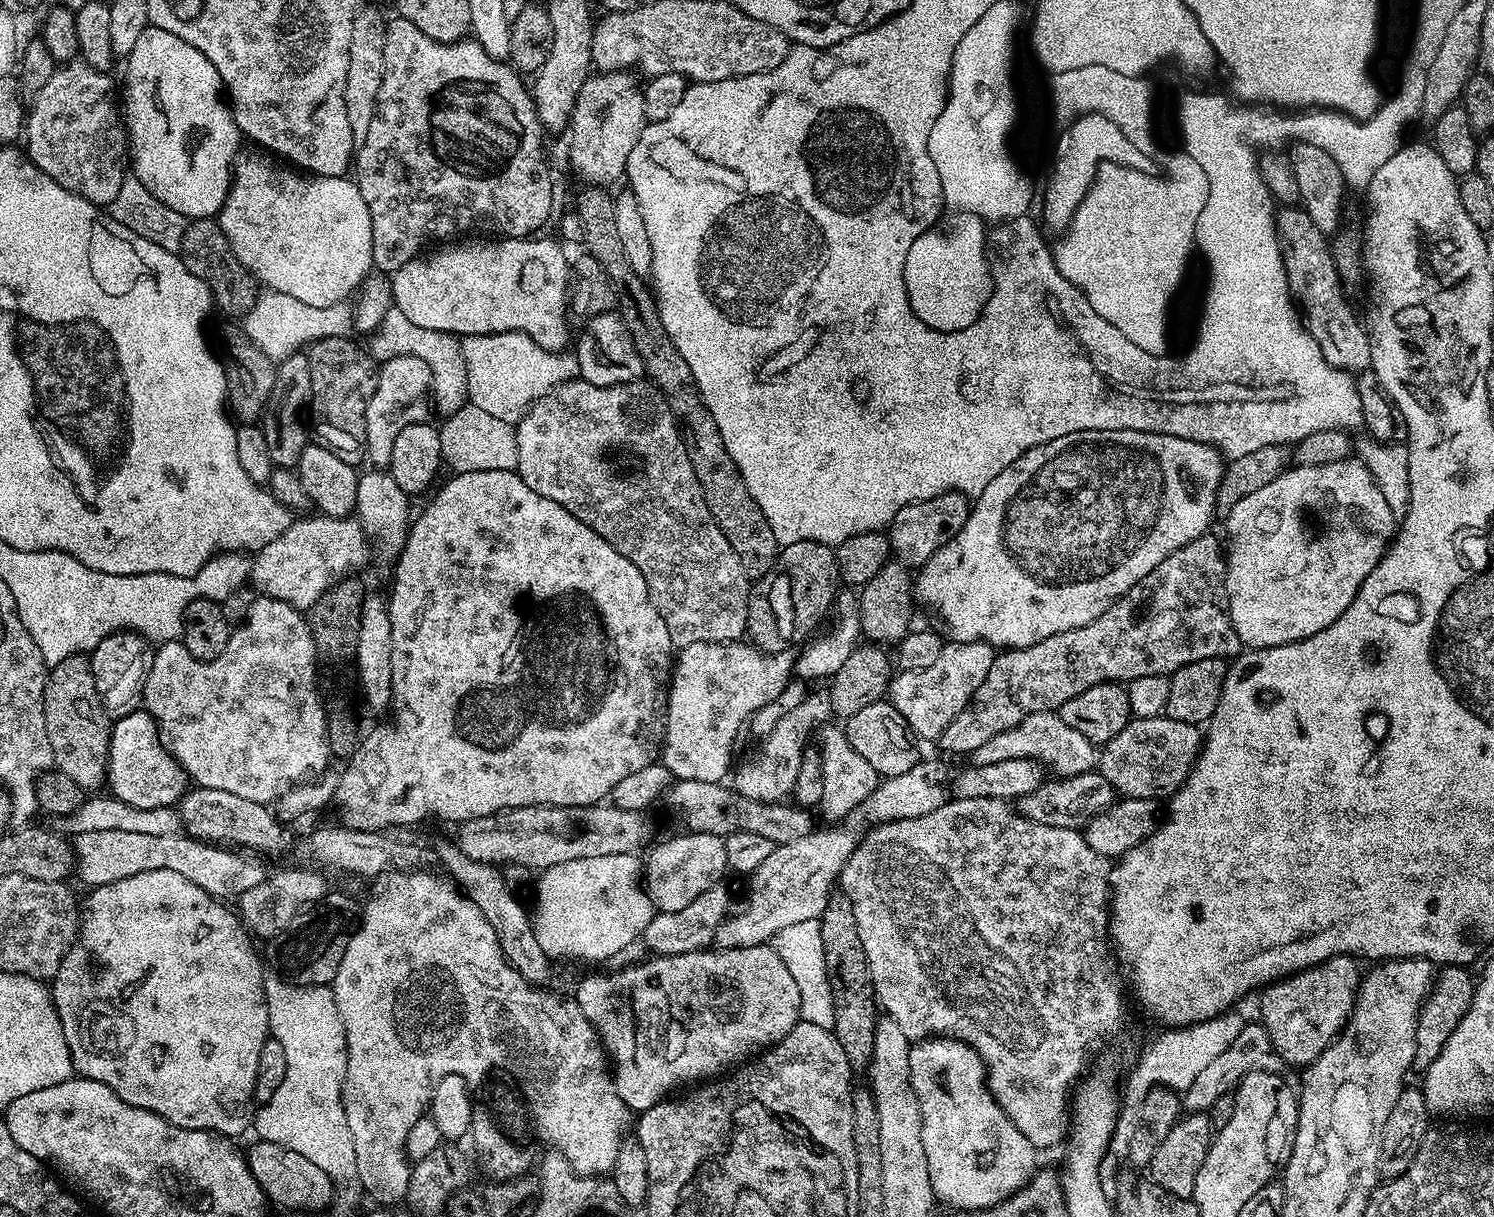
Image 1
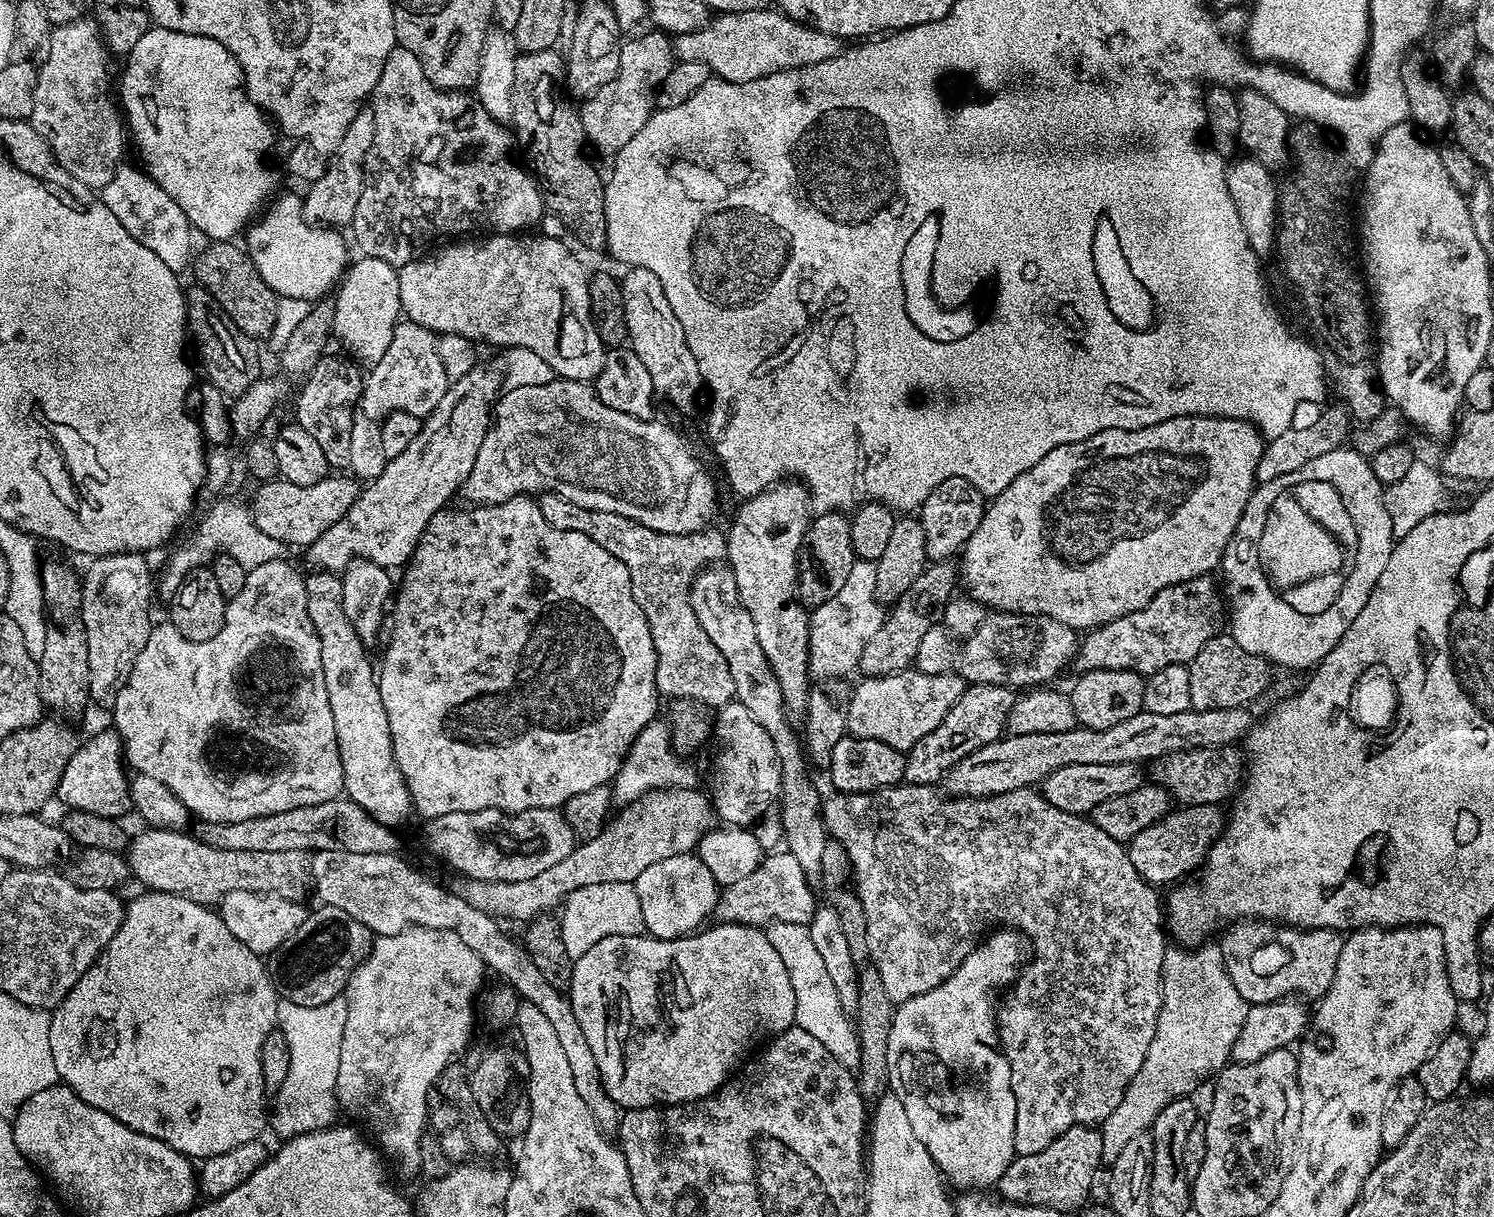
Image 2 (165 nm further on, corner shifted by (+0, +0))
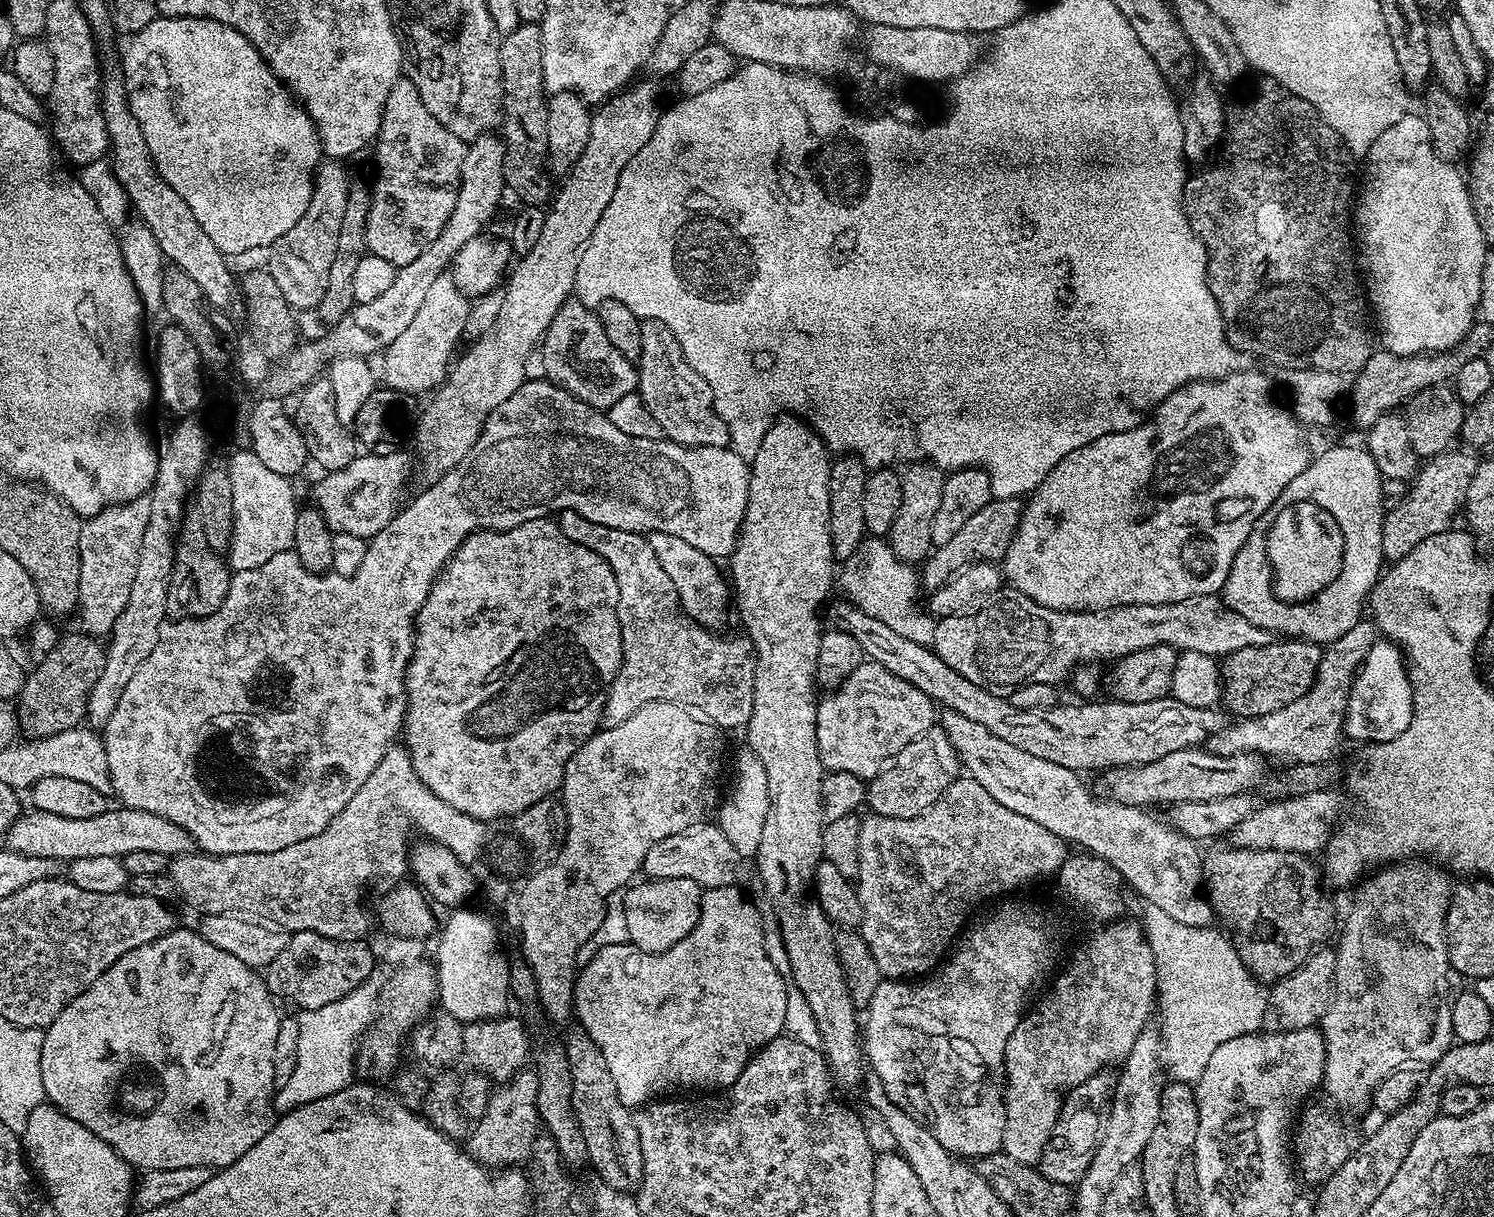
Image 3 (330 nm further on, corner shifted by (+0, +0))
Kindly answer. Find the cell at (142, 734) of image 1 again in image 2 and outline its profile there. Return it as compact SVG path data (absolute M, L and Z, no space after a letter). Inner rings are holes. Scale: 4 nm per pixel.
M115 730L109 732L96 732L89 740L85 739L74 758L66 762L62 770L62 778L58 789L58 800L64 804L69 804L69 809L77 812L89 812L99 816L111 816L113 818L123 817L123 812L131 809L132 799L129 796L129 773L124 773L126 769L126 757L124 754L124 741L120 739L120 733Z

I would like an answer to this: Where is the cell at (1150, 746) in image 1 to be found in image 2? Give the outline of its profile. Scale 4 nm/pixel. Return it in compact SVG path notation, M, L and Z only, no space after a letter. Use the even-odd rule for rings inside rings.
M1232 746L1223 748L1187 748L1171 752L1155 765L1155 779L1167 789L1170 797L1184 806L1193 804L1223 805L1235 797L1246 772L1246 756Z

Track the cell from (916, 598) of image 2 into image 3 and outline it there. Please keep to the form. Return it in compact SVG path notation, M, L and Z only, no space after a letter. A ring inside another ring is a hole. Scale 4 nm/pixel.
M1011 496L1005 500L992 499L989 504L982 506L978 514L968 519L963 524L962 530L950 538L950 542L939 545L923 561L922 584L929 593L938 591L951 576L956 575L967 564L976 562L1000 562L1003 561L1006 550L1010 550L1010 542L1020 525L1020 515L1024 513L1025 501L1018 496Z

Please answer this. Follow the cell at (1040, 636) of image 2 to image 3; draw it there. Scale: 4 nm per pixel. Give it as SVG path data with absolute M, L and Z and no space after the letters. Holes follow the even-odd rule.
M1011 595L1005 600L993 599L963 616L939 617L935 621L936 629L930 645L951 670L956 670L976 686L997 694L1034 682L1059 685L1060 680L1067 681L1071 677L1077 666L1092 666L1100 662L1096 660L1115 662L1126 654L1147 650L1149 646L1165 644L1176 649L1177 653L1197 652L1223 658L1234 654L1234 650L1246 650L1248 646L1266 646L1274 639L1273 633L1267 632L1262 626L1254 626L1254 622L1242 618L1242 614L1230 610L1230 606L1226 606L1219 595L1186 598L1177 604L1114 606L1102 612L1059 612L1025 596Z

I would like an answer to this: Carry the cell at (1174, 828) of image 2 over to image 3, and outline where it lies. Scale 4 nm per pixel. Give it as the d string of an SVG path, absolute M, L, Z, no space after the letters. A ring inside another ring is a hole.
M1334 790L1311 792L1305 796L1291 796L1288 800L1273 800L1261 805L1256 812L1250 814L1245 821L1230 832L1231 843L1238 848L1273 848L1279 852L1303 852L1305 854L1319 853L1328 844L1330 832L1328 824L1336 820L1340 812L1340 798Z

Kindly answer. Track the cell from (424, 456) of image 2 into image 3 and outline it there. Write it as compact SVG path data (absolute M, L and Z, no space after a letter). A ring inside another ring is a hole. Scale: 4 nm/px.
M644 80L641 84L633 83L625 87L603 101L591 113L592 125L586 148L582 151L582 156L574 162L572 169L563 177L564 185L551 197L550 211L544 217L542 235L534 245L534 250L530 250L530 254L515 261L516 269L514 264L503 285L505 298L502 310L496 315L490 329L477 340L471 341L464 353L463 351L459 353L458 359L449 367L444 383L435 389L431 397L433 400L421 410L420 421L416 424L416 440L420 443L418 464L419 467L420 464L424 467L428 478L443 476L448 469L460 462L470 452L474 442L478 442L494 406L498 406L498 402L506 402L506 398L510 398L510 394L514 394L514 390L518 390L518 386L524 384L526 358L529 358L532 350L541 343L544 331L550 326L550 322L554 322L554 314L558 314L560 307L573 295L578 262L582 262L582 250L586 250L590 234L594 234L594 226L598 226L598 218L602 218L602 210L610 206L610 198L614 198L614 190L618 190L618 178L622 170L626 170L630 158L634 158L634 154L638 154L638 150L642 150L642 146L650 142L650 134L654 134L658 126L662 103L660 104L660 88L655 84L657 81L652 80Z

